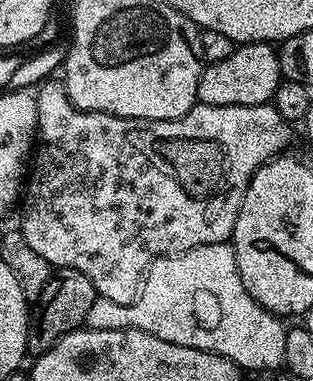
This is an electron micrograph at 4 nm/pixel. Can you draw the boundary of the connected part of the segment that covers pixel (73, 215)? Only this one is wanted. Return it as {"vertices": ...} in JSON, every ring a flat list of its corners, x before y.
{"vertices":[[45,80,36,91,37,99,37,136,35,153,31,158,31,173,23,186,23,205,19,229,22,236,47,260,50,267,68,268,83,272,87,280,97,289,100,297,111,300,115,304,131,304,136,300,139,287,145,277,149,265,157,258,165,258,168,254,182,254,191,248,199,248,203,244,219,244,229,242,233,236,233,225,239,216,239,208,243,196,247,192,247,184,251,176,264,162,278,157,289,146,293,138,294,127,279,116,272,104,264,106,203,106,195,105,191,112,175,120,155,120,144,122,141,118,120,118,107,112,91,112,79,110,65,94,65,87,60,81]]}

